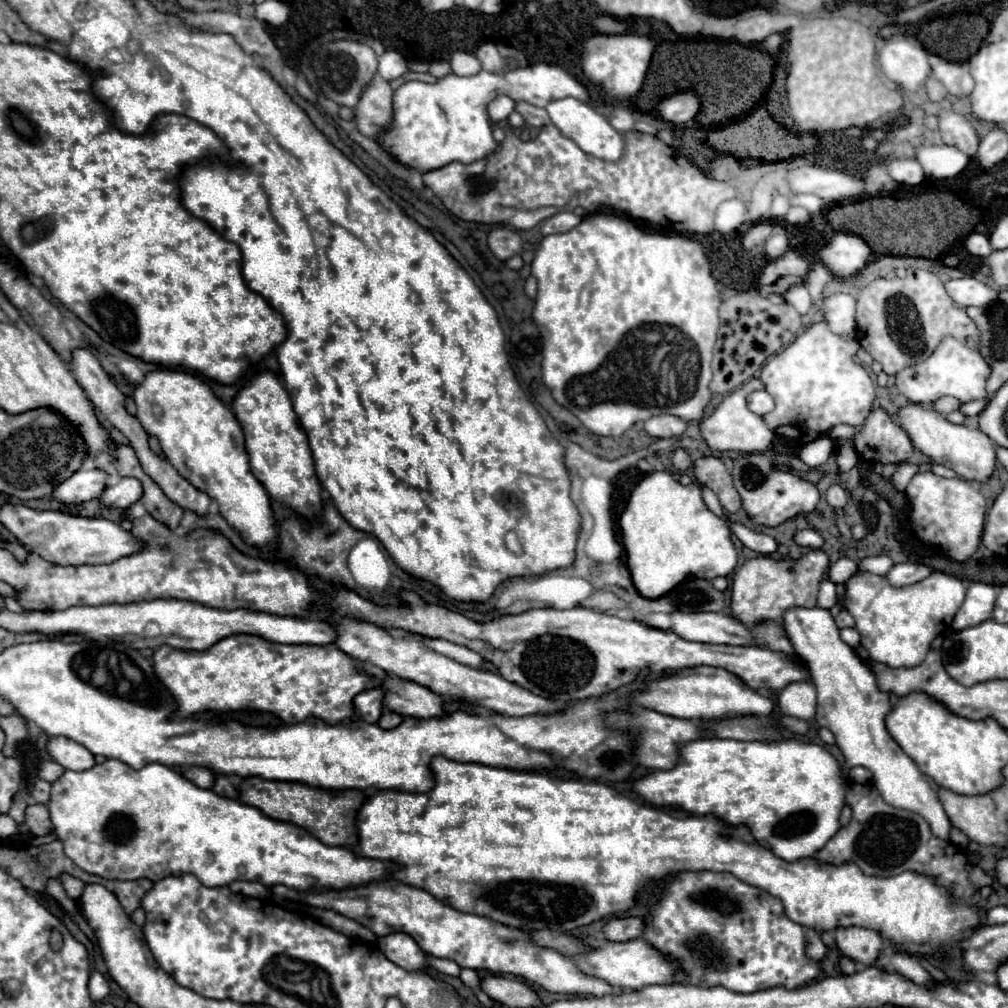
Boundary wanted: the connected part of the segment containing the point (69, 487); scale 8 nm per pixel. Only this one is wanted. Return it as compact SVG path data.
M77 470L65 484L59 484L53 496L65 504L81 504L95 500L107 488L109 474L105 470Z

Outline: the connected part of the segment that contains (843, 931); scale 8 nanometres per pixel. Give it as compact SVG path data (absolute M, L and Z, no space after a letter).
M835 928L837 948L851 960L871 966L883 948L883 936L871 928Z

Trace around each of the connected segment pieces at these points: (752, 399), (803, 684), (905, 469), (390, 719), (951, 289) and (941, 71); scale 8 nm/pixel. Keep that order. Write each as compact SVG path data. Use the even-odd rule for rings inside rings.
M757 390L757 392L749 394L747 406L749 406L751 412L755 412L755 414L759 414L759 416L765 416L765 414L769 414L769 412L775 408L775 402L773 402L773 398L769 396L769 392Z
M807 680L787 684L777 692L777 706L787 716L811 720L815 716L815 686Z
M909 462L897 464L897 468L895 468L895 472L893 472L893 478L891 478L893 488L895 488L897 492L903 492L915 472L917 472L917 466L915 466L915 464L909 464Z
M385 710L383 714L381 714L381 718L379 718L379 726L381 728L397 728L399 724L403 722L403 718L399 716L399 714L395 714L395 712L391 712L391 710Z
M973 276L949 280L949 282L945 284L945 288L947 288L949 296L953 296L953 300L955 300L959 306L963 306L963 308L967 308L967 306L987 308L987 306L989 306L991 302L995 302L997 296L999 296L999 292L997 292L993 286L981 282L981 280L973 278Z
M943 58L933 60L933 76L943 82L949 94L953 96L969 96L973 90L973 78L969 74L969 66L947 62Z

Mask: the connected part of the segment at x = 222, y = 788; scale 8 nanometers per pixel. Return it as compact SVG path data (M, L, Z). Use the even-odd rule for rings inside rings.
M219 776L211 788L215 794L219 796L231 796L231 798L237 798L237 788L229 782L227 776Z

